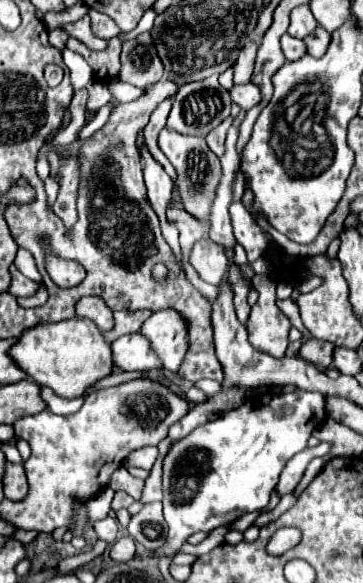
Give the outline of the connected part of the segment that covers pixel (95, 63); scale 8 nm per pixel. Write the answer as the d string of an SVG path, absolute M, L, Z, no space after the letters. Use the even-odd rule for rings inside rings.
M72 37L68 39L66 47L86 59L86 63L94 71L96 81L110 81L120 71L120 49L122 49L120 39L108 41L108 47L104 51L88 51L88 47L84 47L84 43L80 43L78 39L72 39Z

